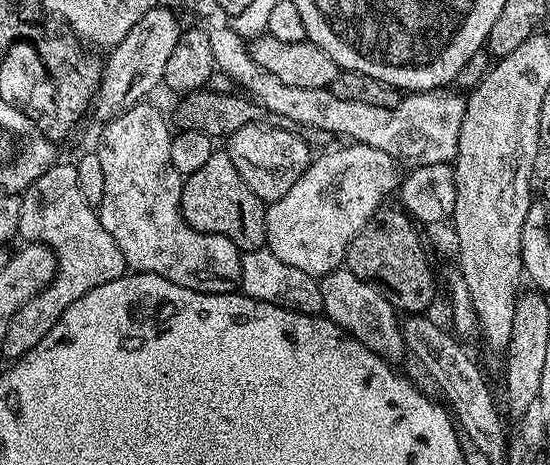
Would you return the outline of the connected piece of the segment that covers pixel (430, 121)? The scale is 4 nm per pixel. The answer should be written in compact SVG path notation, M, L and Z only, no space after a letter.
M222 25L219 31L211 30L209 34L215 68L231 84L238 86L239 83L243 87L239 88L254 102L261 103L269 114L271 111L272 114L287 119L282 120L287 124L297 125L302 129L327 131L331 137L347 135L347 140L372 145L372 149L380 149L393 159L407 159L410 165L419 167L450 163L458 154L458 138L466 112L466 100L461 94L458 96L456 92L450 91L454 89L410 93L395 107L340 101L340 97L336 97L328 89L296 89L296 85L284 85L284 81L272 77L272 73L260 69L260 65L252 61L247 44L229 26Z

